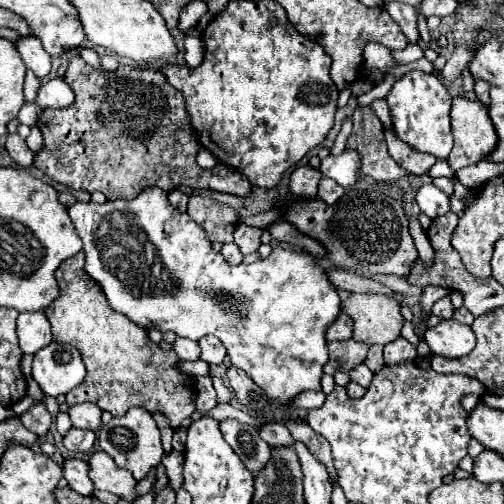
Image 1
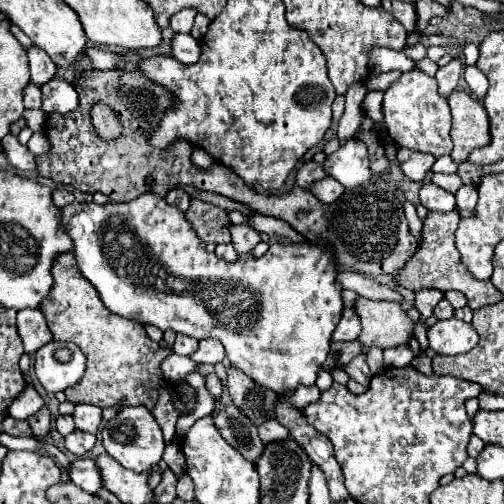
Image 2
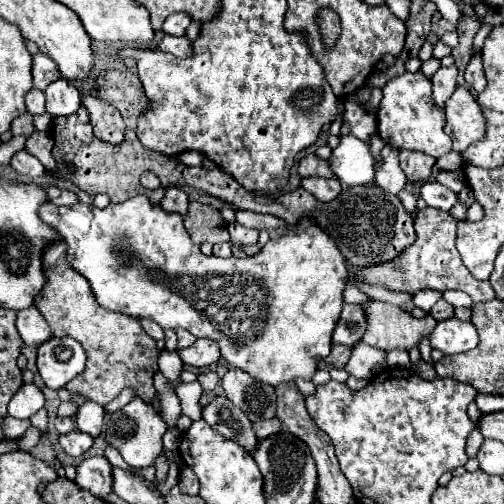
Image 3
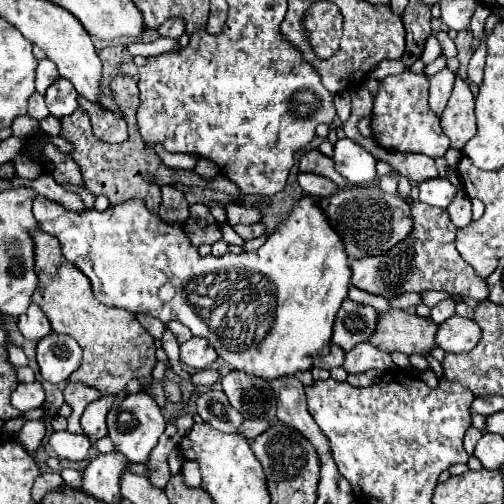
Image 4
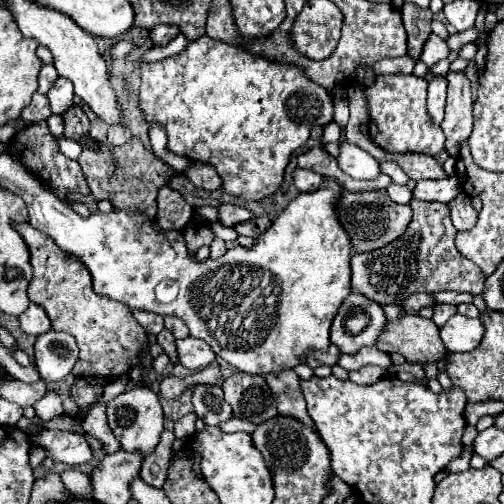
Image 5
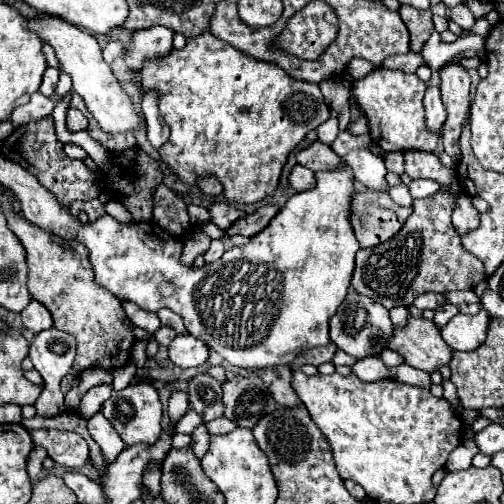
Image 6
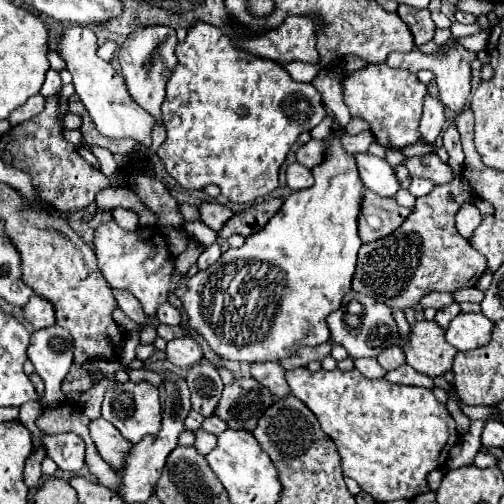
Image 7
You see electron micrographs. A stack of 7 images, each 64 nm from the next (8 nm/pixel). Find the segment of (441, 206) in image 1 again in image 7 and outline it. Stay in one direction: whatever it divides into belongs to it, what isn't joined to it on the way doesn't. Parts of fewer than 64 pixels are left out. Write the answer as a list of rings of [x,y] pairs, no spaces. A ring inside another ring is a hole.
[[[412,178],[412,182],[410,182],[410,192],[416,196],[416,198],[420,198],[420,196],[426,196],[426,194],[430,194],[432,192],[432,188],[434,188],[434,184],[430,182],[430,180],[424,180],[424,178]]]

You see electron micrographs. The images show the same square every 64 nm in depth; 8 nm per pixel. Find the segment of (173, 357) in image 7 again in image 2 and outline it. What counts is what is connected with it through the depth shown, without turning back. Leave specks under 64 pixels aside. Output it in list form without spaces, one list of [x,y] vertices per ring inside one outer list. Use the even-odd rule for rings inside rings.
[[[204,338],[190,358],[200,364],[218,364],[224,360],[224,346],[216,338]]]

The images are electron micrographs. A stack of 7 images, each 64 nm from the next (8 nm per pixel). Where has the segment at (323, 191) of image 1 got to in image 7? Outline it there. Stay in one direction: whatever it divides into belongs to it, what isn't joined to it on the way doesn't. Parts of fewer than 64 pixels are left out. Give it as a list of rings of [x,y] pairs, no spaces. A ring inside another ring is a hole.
[[[296,162],[296,164],[288,166],[286,182],[292,190],[304,190],[304,188],[310,188],[314,184],[314,178],[312,178],[312,172],[308,168],[304,168]]]

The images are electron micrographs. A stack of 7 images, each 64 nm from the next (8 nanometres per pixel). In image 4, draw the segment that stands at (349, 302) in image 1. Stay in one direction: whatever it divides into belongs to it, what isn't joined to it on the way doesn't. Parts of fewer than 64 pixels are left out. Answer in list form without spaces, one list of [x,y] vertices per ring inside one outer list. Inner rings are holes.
[[[390,308],[378,312],[376,330],[368,342],[384,352],[404,352],[404,354],[426,354],[434,348],[436,322],[432,318],[418,318],[404,310]]]

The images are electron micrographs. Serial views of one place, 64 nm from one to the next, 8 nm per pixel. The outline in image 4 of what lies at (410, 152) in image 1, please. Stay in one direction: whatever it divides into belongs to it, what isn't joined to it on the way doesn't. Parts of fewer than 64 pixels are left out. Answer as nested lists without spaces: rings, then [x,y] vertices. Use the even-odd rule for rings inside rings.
[[[376,148],[376,158],[386,160],[392,164],[402,176],[406,176],[412,182],[424,182],[438,176],[438,170],[434,166],[434,158],[428,158],[424,154],[406,154],[406,152],[386,152],[384,148]]]

